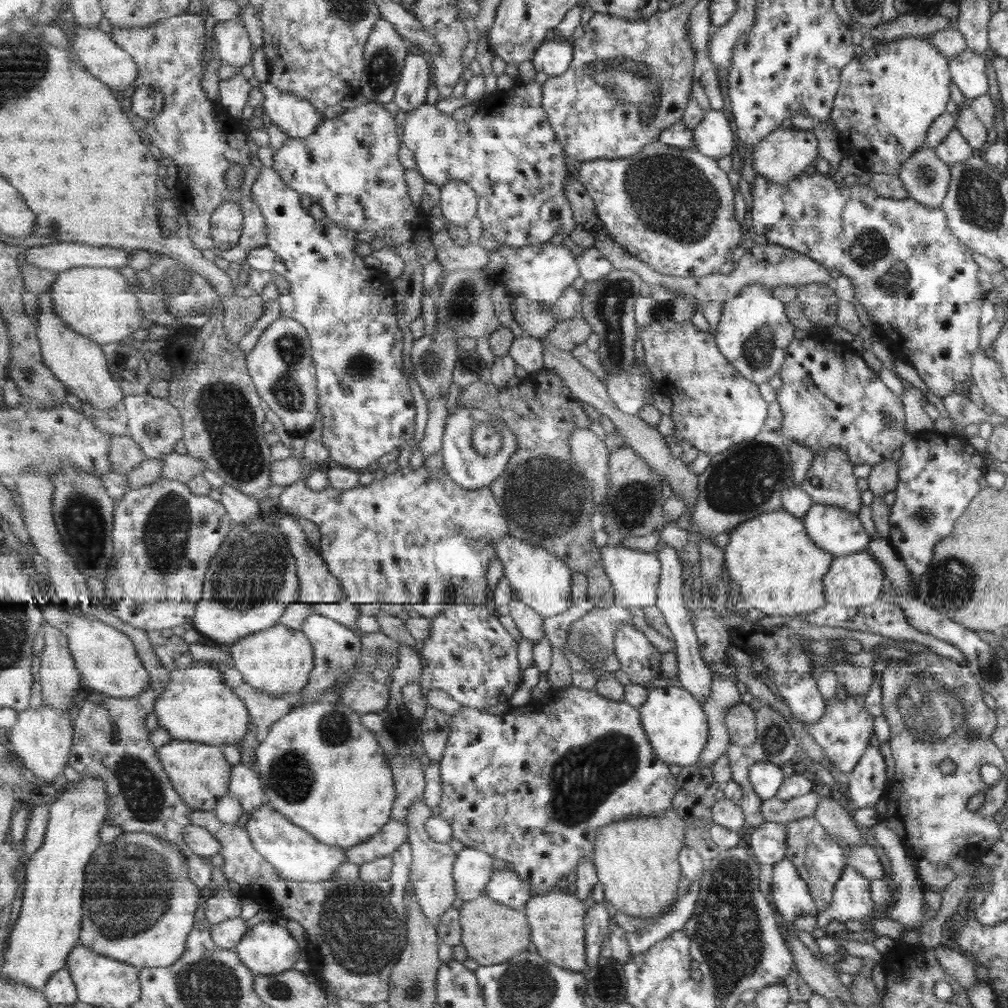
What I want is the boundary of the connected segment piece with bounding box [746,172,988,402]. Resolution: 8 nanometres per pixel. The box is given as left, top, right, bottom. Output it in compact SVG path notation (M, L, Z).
M815 172L812 176L801 174L791 178L783 185L777 185L767 181L766 177L755 175L753 185L750 191L752 201L750 208L747 209L747 226L751 234L764 236L765 241L784 248L792 249L794 252L807 256L811 260L822 264L829 270L833 270L836 274L847 276L852 288L854 289L854 297L859 306L863 308L866 315L869 315L875 324L874 330L883 336L889 342L889 348L896 353L897 358L915 369L923 384L927 387L928 395L934 397L936 401L940 401L942 397L948 394L960 394L962 386L969 387L972 384L970 375L970 364L973 351L984 343L984 336L980 334L980 307L983 304L984 297L988 295L977 280L978 268L975 262L971 260L971 254L955 236L951 235L949 227L947 227L946 217L944 213L937 208L927 208L915 202L915 200L907 198L891 199L877 196L873 190L867 185L854 183L853 179L848 179L840 184L835 184L826 175Z

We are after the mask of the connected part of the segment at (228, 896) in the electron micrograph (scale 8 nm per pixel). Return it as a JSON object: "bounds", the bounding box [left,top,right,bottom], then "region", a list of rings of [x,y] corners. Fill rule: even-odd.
{"bounds":[204,885,242,925],"region":[[[219,885],[215,893],[204,902],[206,920],[211,921],[213,925],[239,917],[242,911],[241,896],[233,894],[227,886]]]}

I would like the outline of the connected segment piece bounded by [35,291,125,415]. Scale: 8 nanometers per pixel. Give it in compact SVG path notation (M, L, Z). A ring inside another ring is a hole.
M50 291L39 297L38 312L35 316L38 325L38 337L42 344L42 355L45 364L63 381L66 390L77 396L82 403L90 402L96 415L110 412L112 409L124 408L125 394L119 383L111 374L106 352L98 341L79 333L55 313L55 304Z

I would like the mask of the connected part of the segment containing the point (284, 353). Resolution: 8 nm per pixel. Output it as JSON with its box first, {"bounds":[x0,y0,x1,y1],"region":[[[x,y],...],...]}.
{"bounds":[246,317,320,437],"region":[[[279,317],[262,332],[246,359],[248,371],[265,405],[281,418],[286,432],[292,437],[305,436],[320,411],[310,332],[297,320]]]}

